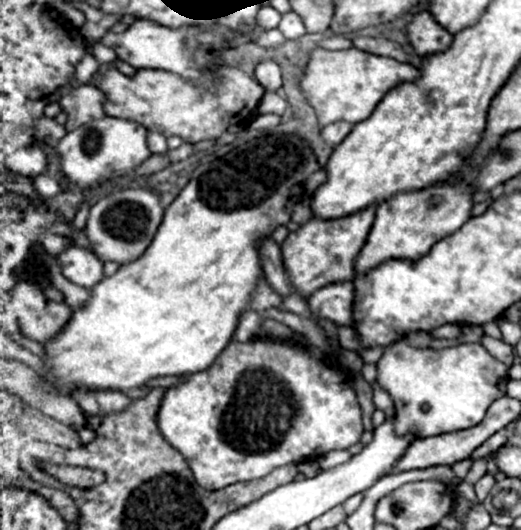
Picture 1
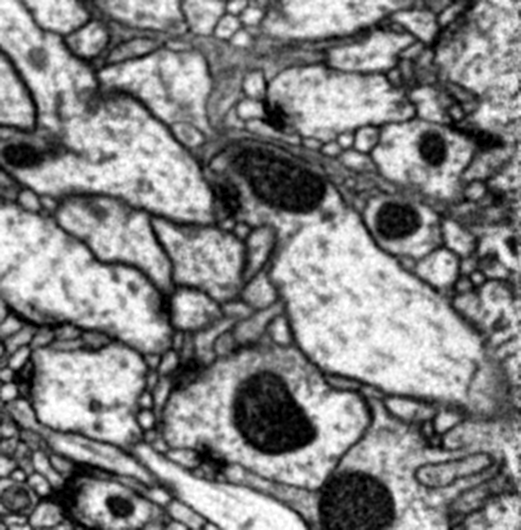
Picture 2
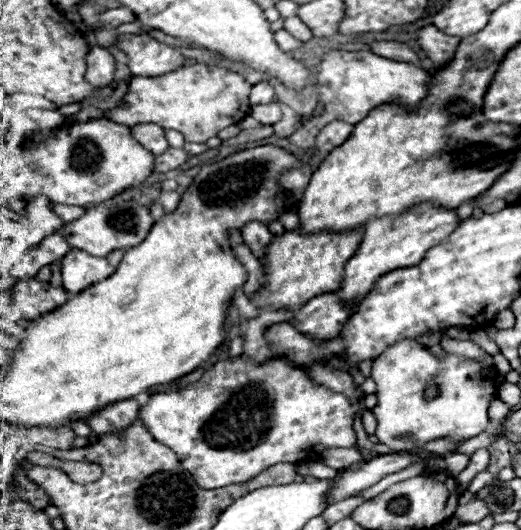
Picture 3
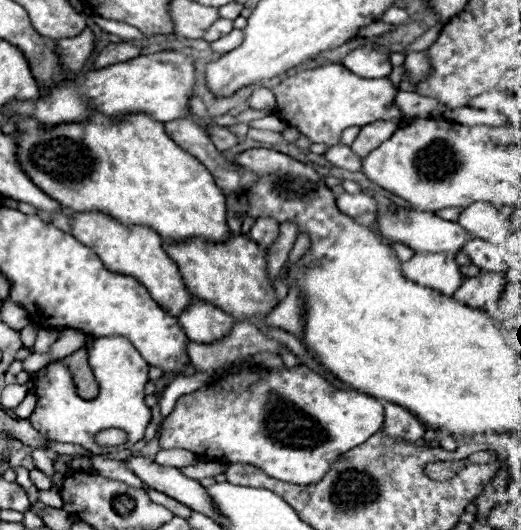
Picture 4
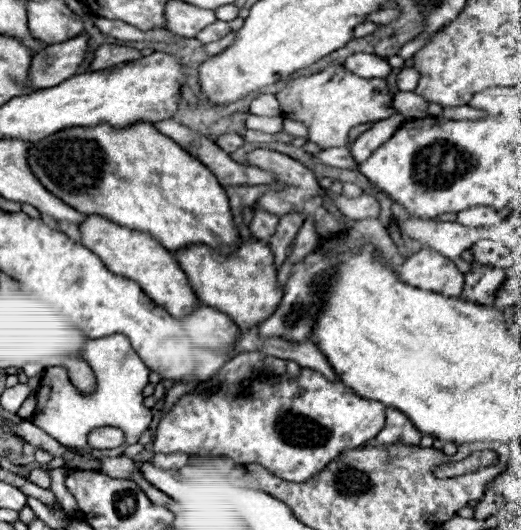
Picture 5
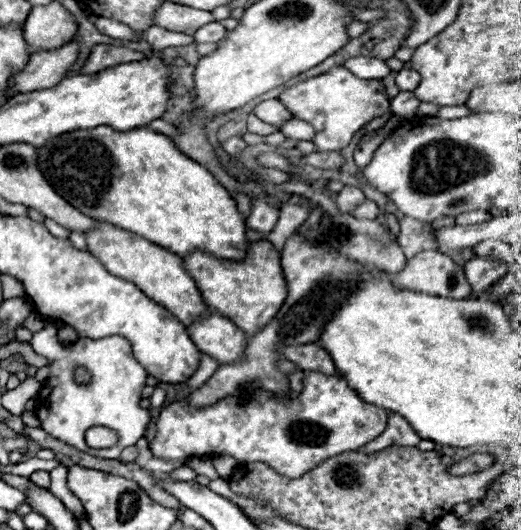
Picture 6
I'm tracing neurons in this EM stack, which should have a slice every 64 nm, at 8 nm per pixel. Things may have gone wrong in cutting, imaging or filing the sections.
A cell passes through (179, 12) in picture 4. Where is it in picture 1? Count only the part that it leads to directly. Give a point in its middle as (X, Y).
(315, 9)

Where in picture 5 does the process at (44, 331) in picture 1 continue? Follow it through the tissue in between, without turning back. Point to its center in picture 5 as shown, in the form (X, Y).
(481, 284)

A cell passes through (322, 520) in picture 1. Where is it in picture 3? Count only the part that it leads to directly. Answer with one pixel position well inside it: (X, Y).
(337, 511)

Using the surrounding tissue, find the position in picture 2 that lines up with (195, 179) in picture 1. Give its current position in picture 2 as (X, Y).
(325, 179)

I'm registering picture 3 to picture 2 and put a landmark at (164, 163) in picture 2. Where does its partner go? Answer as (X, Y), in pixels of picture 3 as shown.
(356, 163)

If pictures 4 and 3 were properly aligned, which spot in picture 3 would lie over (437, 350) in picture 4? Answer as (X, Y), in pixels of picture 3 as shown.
(83, 350)

